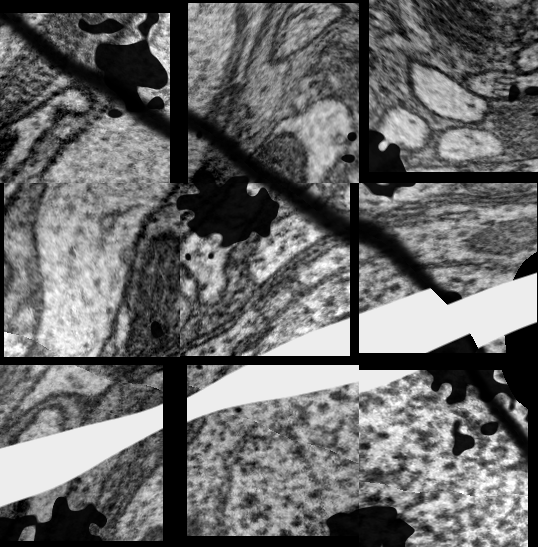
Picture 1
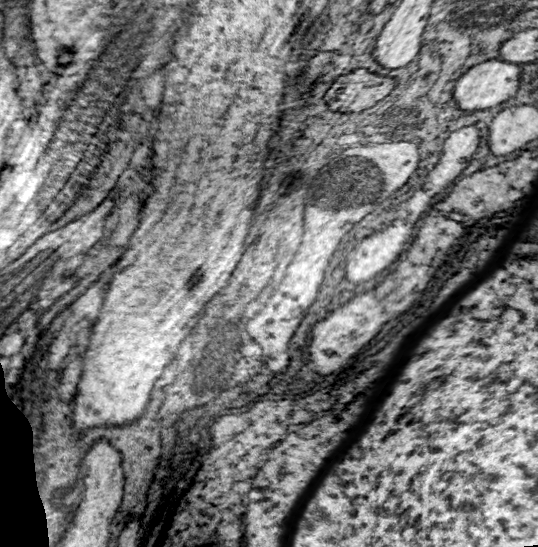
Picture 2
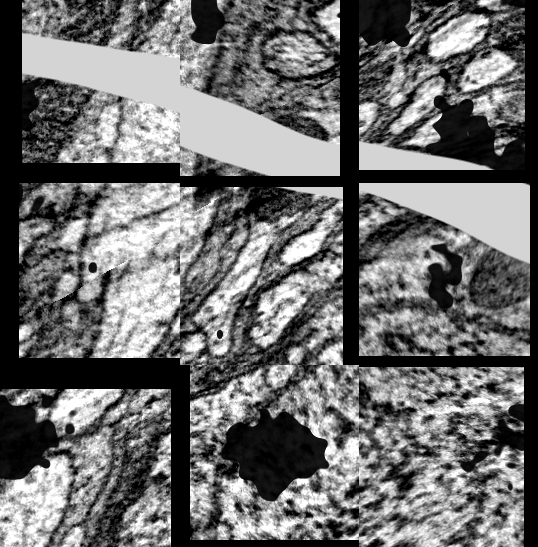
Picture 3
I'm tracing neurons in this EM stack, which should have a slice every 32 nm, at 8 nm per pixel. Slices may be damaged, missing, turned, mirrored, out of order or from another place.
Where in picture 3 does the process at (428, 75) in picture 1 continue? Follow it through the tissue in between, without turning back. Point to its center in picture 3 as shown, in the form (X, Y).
(458, 35)

